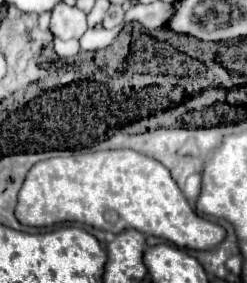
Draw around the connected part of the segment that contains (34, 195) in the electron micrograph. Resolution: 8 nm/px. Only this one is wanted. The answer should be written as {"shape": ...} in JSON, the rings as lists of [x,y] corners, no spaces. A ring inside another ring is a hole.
{"shape":[[[132,149],[96,151],[36,163],[20,189],[16,217],[28,227],[82,223],[112,233],[136,229],[194,251],[218,247],[226,239],[224,227],[200,217],[190,207],[160,161]]]}

